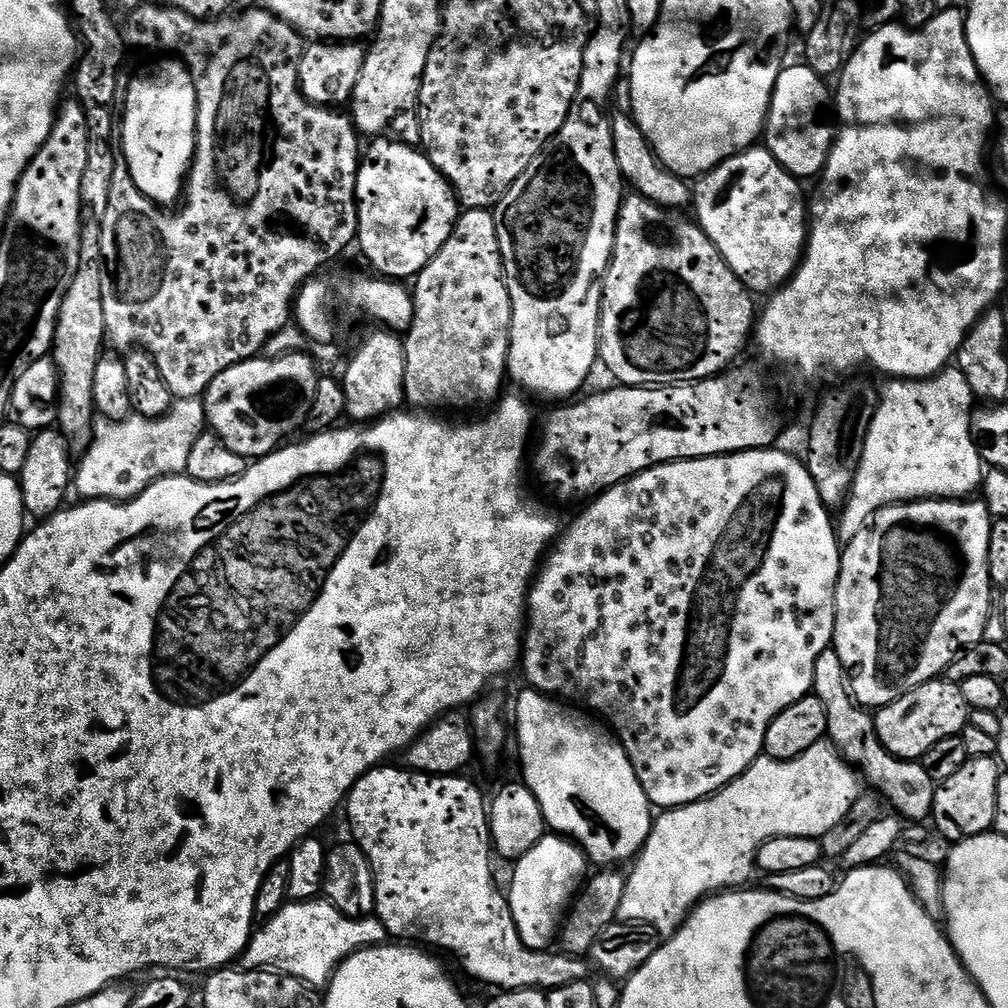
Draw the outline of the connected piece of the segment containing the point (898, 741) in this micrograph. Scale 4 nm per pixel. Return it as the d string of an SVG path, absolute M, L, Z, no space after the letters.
M937 678L926 682L902 698L883 705L875 713L876 739L890 755L897 756L899 760L919 761L930 746L942 742L942 738L959 736L968 727L970 709L966 698L962 698L959 683L949 680Z

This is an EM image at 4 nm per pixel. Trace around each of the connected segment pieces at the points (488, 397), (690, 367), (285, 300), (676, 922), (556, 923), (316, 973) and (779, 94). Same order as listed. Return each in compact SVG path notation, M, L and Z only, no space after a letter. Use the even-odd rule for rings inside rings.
M489 209L461 211L450 238L446 238L446 246L442 246L442 250L438 250L438 254L434 254L432 261L415 277L411 295L416 309L413 324L403 337L406 350L405 401L416 410L476 408L479 404L491 405L499 401L505 391L508 370L512 303L504 281L504 259L498 246L496 217Z
M639 194L625 195L623 204L620 205L618 222L616 223L616 237L612 260L608 264L608 273L602 281L604 297L600 303L600 358L599 363L608 367L608 372L613 376L615 383L630 388L643 388L645 386L667 386L670 384L691 384L697 380L710 380L719 376L740 356L740 351L750 344L750 337L754 332L754 325L758 319L758 304L754 301L753 293L749 292L746 285L730 270L730 266L722 258L722 254L710 242L710 238L700 229L695 219L687 220L684 214L676 210L660 208Z
M144 2L141 3L139 8L131 9L131 11L127 13L128 25L125 23L122 28L124 33L124 42L129 49L134 48L136 50L144 50L146 52L154 52L158 50L160 52L166 52L162 54L180 54L178 55L179 59L183 61L186 69L191 72L197 92L196 155L195 160L192 162L191 171L188 173L186 179L186 198L188 196L188 205L186 205L181 212L172 212L176 210L161 210L156 202L152 201L146 196L143 196L139 192L138 186L135 185L134 178L131 177L130 170L127 168L127 162L124 160L121 122L121 116L124 113L124 106L127 100L128 83L130 82L132 76L131 73L128 74L128 71L126 70L121 71L120 81L118 81L117 85L115 86L114 106L112 107L112 112L115 114L113 117L113 121L115 122L113 125L113 150L114 158L116 159L114 162L114 179L110 181L110 206L106 206L106 214L100 220L100 229L102 230L102 238L100 239L100 258L104 262L104 277L102 278L102 314L106 314L106 330L104 331L104 338L107 347L120 354L127 354L133 350L150 353L150 355L152 355L154 358L154 362L158 362L158 370L162 370L162 378L166 378L166 386L170 386L173 397L182 400L203 397L205 390L207 390L210 386L210 382L214 382L214 378L218 378L218 374L222 374L222 370L230 370L230 366L241 364L241 362L244 360L259 357L261 353L267 349L268 340L274 338L279 331L283 330L284 327L290 324L290 321L294 316L294 305L297 296L300 293L300 289L304 287L309 280L313 279L317 273L319 273L316 271L318 271L319 268L327 262L327 260L332 260L335 258L335 256L342 255L343 252L351 246L351 244L353 247L354 241L358 236L358 214L356 213L356 175L360 169L360 162L362 159L362 144L360 148L360 140L362 141L361 133L357 132L356 125L353 124L351 115L344 113L343 116L343 114L340 113L343 111L337 110L335 107L324 108L321 104L312 104L300 92L298 62L300 61L300 56L302 53L304 53L306 44L296 29L291 28L286 21L284 21L282 18L278 18L274 15L274 13L268 11L268 9L263 6L252 8L249 10L249 12L242 13L241 16L236 15L237 14L225 14L219 18L213 18L211 20L199 20L198 18L194 18L190 14L186 14L177 8L167 8L167 6L165 6L165 4L162 2L156 2L156 4L148 4L148 2ZM160 248L162 251L164 251L164 265L162 265L161 268L159 264Z
M827 738L819 740L806 750L806 754L793 760L772 760L761 754L737 780L722 790L693 804L661 811L653 819L644 848L631 865L632 873L627 873L624 881L617 921L649 924L661 937L673 936L701 900L747 885L744 883L754 873L756 855L763 844L783 836L822 837L842 822L861 793L861 777Z
M545 834L534 850L515 861L513 868L516 869L512 872L512 885L506 888L506 895L518 934L533 952L551 949L557 943L574 897L589 875L590 861L571 840L559 834Z
M327 899L302 900L285 903L278 914L267 917L255 929L248 947L244 950L242 964L248 970L271 970L293 976L317 990L323 989L336 967L348 956L362 948L375 948L389 939L382 922L375 918L347 916L329 904Z
M797 62L789 66L781 67L778 74L778 82L774 86L772 101L768 107L768 123L764 126L762 133L763 143L776 161L783 166L791 176L805 178L804 176L819 177L823 172L828 155L832 149L834 139L834 124L828 121L830 116L830 88L827 88L825 77L814 74L807 64Z

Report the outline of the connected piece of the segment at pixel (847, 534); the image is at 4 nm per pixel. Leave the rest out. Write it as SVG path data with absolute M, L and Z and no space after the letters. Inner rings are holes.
M949 366L925 380L892 378L885 384L840 520L838 516L838 536L844 542L853 540L889 504L968 498L982 484L982 461L970 423L974 397L960 367Z

